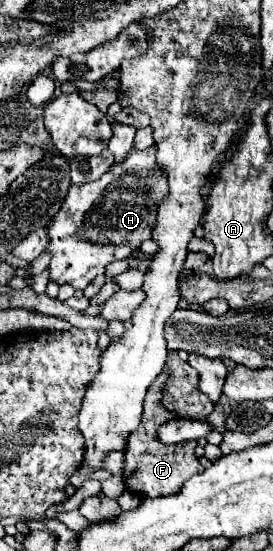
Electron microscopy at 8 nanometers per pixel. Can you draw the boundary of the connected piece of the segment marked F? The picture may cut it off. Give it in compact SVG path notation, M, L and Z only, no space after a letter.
M167 366L163 368L161 376L153 382L153 386L147 392L145 404L143 404L143 418L139 428L129 436L127 448L125 448L125 468L123 468L123 482L129 492L139 496L141 500L145 498L157 498L157 496L171 496L177 494L189 476L203 472L205 468L199 464L195 456L197 442L181 442L181 444L161 444L157 442L157 428L169 420L175 420L177 416L169 412L161 400L163 400L163 390L165 390L165 380L169 376Z

